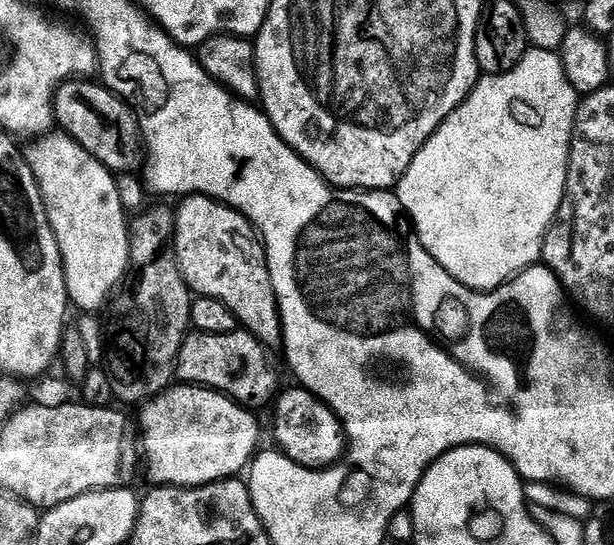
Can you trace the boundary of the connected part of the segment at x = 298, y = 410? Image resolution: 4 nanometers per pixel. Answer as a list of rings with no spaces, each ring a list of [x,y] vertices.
[[[305,388],[297,389],[283,389],[273,403],[274,438],[278,441],[277,449],[297,466],[306,466],[309,470],[321,470],[335,465],[343,457],[348,445],[342,424],[315,394]]]

